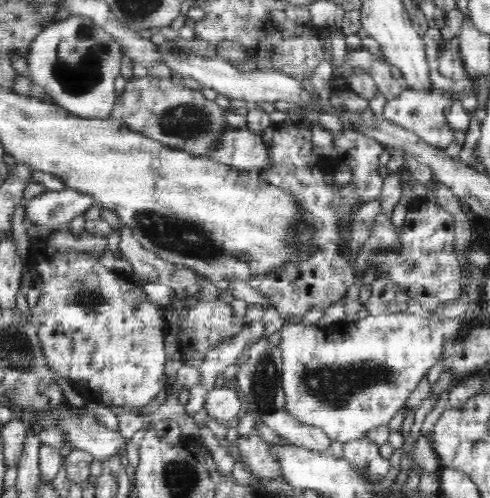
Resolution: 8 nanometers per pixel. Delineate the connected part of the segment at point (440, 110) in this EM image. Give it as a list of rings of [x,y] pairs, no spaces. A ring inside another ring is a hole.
[[[405,88],[398,99],[387,102],[383,109],[383,118],[412,131],[434,148],[446,149],[454,142],[454,130],[448,125],[444,110],[452,107],[453,100],[453,96],[443,94],[440,90],[420,92]]]

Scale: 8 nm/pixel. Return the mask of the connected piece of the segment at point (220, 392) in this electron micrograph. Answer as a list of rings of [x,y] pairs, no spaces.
[[[214,387],[207,392],[204,408],[208,416],[220,423],[228,423],[240,412],[242,397],[232,387]]]

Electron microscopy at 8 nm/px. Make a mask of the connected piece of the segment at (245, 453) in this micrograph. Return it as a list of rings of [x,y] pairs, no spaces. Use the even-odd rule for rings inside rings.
[[[248,434],[238,438],[240,456],[235,459],[238,464],[243,464],[248,472],[258,480],[272,480],[281,476],[280,461],[270,454],[270,444],[260,440],[258,434]]]

